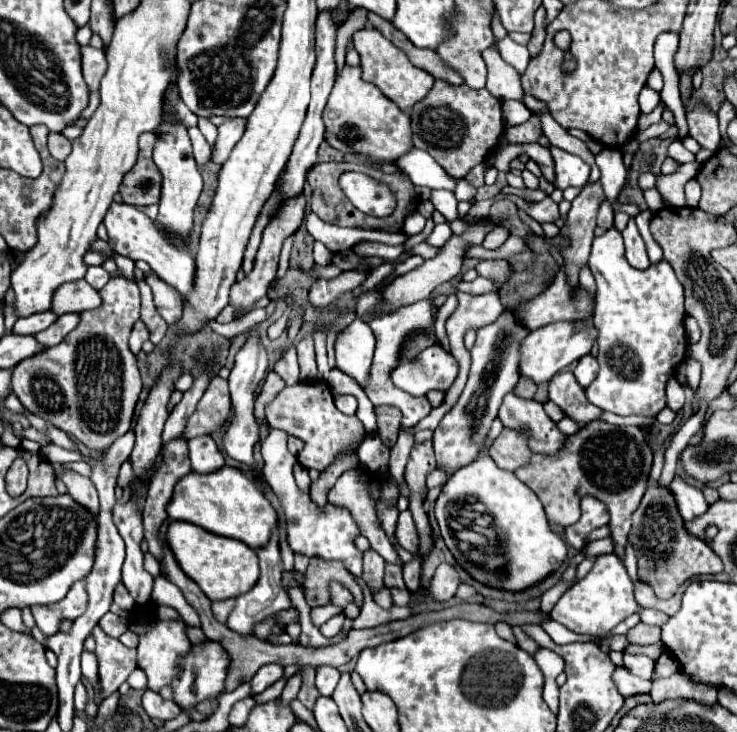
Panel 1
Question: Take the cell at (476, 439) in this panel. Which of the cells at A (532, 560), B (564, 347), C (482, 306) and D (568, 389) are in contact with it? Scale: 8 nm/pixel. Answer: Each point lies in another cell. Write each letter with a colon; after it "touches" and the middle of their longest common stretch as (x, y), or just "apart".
A: touches (465, 465)
B: touches (518, 354)
C: touches (466, 379)
D: apart

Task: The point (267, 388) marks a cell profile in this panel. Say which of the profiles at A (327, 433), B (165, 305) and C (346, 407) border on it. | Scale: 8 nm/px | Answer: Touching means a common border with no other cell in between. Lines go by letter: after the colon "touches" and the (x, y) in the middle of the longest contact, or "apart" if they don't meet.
A: touches (267, 404)
B: apart
C: apart

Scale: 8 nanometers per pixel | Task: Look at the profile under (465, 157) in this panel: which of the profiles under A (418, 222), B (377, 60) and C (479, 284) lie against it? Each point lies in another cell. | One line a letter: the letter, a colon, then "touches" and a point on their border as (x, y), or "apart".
A: apart
B: touches (424, 97)
C: apart

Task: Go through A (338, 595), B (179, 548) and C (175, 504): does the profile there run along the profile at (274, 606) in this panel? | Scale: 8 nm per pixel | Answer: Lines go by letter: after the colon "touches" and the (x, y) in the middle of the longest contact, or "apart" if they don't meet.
A: apart
B: touches (258, 577)
C: touches (268, 541)

